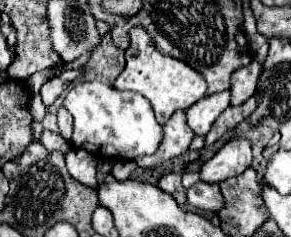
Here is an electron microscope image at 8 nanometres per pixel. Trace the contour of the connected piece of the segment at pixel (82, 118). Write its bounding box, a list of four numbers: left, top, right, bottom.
[64,81,162,159]

